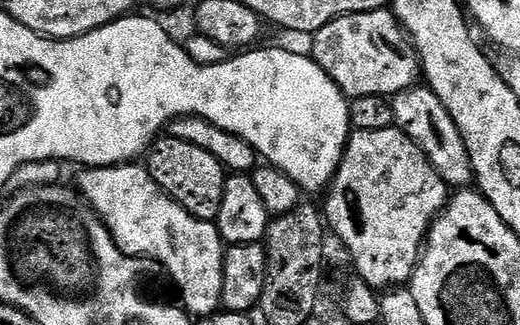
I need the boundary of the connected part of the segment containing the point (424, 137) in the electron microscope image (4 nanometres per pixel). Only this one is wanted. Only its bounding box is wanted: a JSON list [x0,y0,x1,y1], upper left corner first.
[393,88,475,188]

